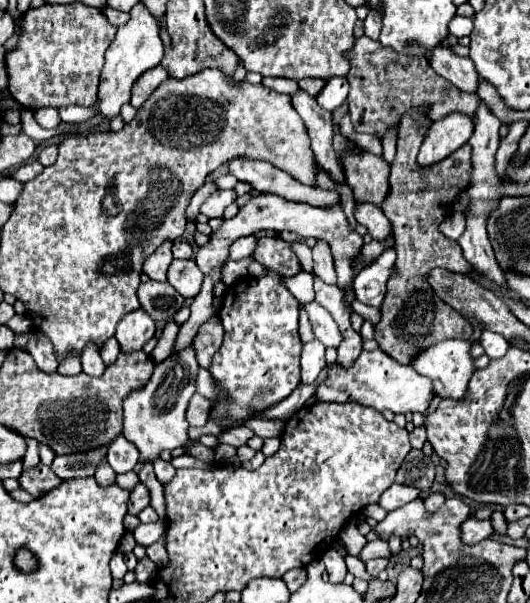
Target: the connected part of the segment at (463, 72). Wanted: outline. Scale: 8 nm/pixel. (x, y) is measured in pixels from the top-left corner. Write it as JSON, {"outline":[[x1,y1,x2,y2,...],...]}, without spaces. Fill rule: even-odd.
{"outline":[[438,45,438,47,430,49,426,53,426,57,428,57,430,67,440,77,444,77,452,85,456,85,460,91,476,93,478,73,476,73,476,67,474,67,470,57,460,57,450,47,444,47,444,45]]}

